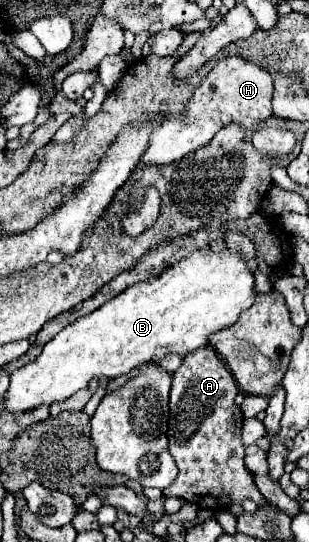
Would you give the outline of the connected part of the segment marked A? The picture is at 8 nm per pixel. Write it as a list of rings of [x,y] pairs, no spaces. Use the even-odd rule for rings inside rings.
[[[202,347],[196,353],[186,355],[186,365],[174,373],[172,389],[170,389],[170,419],[168,419],[168,441],[170,453],[178,465],[178,477],[166,487],[164,495],[174,495],[196,503],[200,509],[224,511],[230,503],[242,503],[244,499],[252,499],[256,505],[264,503],[262,493],[256,489],[252,481],[252,473],[244,467],[244,447],[240,441],[242,429],[242,411],[234,405],[234,397],[238,395],[238,385],[226,369],[224,361],[219,358],[212,347]]]

